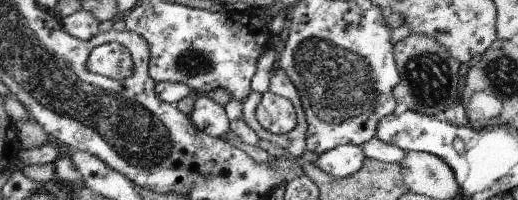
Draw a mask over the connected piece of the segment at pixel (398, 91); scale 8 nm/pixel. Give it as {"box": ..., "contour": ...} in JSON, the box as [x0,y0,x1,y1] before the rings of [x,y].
{"box":[394,32,461,116],"contour":[[[411,32],[409,37],[394,47],[394,59],[401,75],[401,80],[394,89],[394,97],[399,104],[405,103],[409,110],[433,116],[442,115],[459,99],[457,71],[461,67],[461,61],[453,58],[437,39]]]}

